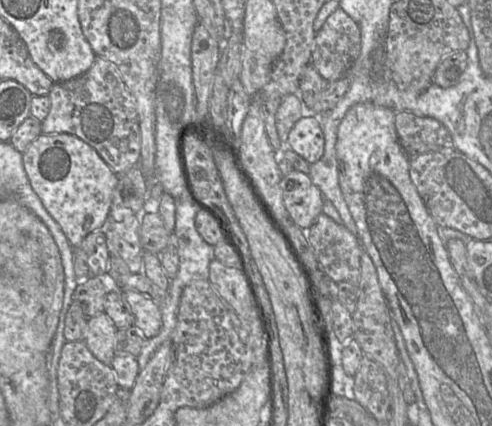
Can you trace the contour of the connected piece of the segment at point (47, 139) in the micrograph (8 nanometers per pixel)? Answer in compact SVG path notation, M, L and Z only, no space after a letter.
M42 133L22 154L33 190L74 248L73 262L77 279L88 278L91 272L80 244L89 233L102 229L111 209L117 173L93 147L68 133Z

